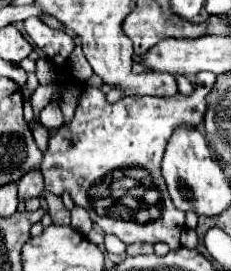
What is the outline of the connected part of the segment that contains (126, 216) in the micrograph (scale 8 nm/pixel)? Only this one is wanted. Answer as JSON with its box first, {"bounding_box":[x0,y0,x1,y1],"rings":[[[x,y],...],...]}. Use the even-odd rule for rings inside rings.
{"bounding_box":[41,71,215,251],"rings":[[[209,71],[198,73],[195,93],[191,97],[125,97],[117,103],[109,103],[103,91],[89,91],[89,95],[81,97],[73,121],[49,137],[41,163],[45,189],[55,195],[69,193],[75,205],[89,211],[93,223],[127,245],[135,241],[163,241],[171,251],[181,249],[179,235],[185,227],[185,213],[175,209],[169,199],[161,177],[161,159],[165,143],[177,125],[187,123],[195,127],[203,119],[205,97],[215,78]],[[147,189],[151,189],[151,209],[145,201]],[[131,197],[135,205],[125,201]],[[141,207],[149,211],[147,223],[137,221],[137,211]]]}

